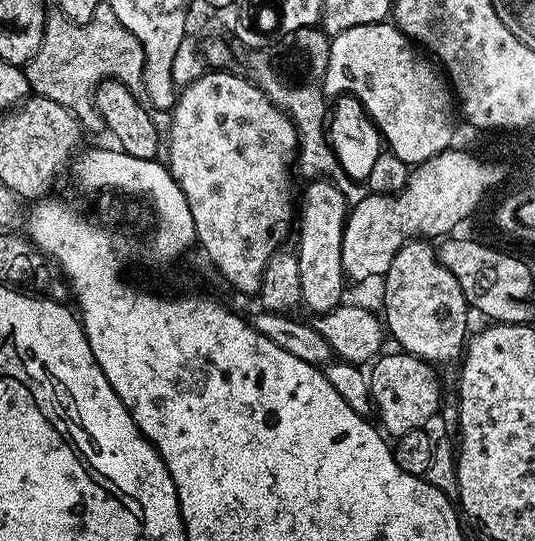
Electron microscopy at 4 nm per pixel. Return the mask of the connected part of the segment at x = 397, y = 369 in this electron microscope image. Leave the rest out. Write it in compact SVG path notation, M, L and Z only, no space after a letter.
M404 351L396 352L382 352L372 362L373 370L368 370L367 373L371 405L375 413L377 409L376 420L380 428L393 439L402 437L407 431L425 429L428 421L438 416L443 404L441 381L437 378L438 370L414 354Z

